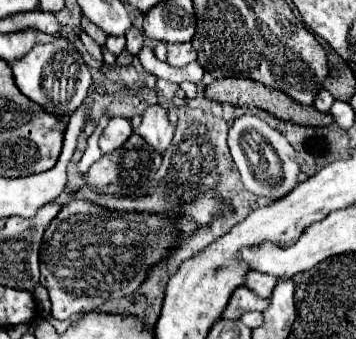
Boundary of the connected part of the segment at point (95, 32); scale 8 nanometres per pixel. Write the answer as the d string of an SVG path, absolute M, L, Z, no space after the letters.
M82 17L82 29L102 47L104 43L106 43L106 35L104 35L104 31L100 29L100 27L96 27L92 21L88 21L86 17Z

